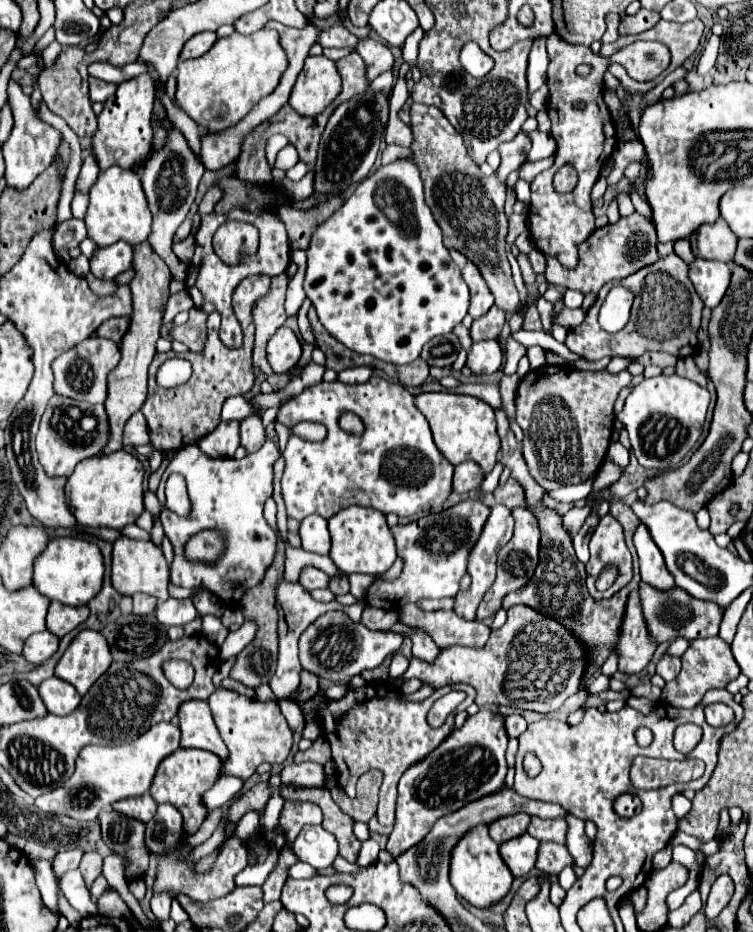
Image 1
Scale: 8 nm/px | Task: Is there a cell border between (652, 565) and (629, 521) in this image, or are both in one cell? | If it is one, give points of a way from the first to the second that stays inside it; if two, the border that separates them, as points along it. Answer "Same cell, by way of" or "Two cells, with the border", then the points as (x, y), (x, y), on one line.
Two cells, with the border (640, 578), (641, 570), (639, 568), (639, 555), (637, 554), (637, 550), (635, 550), (633, 536), (641, 522)

